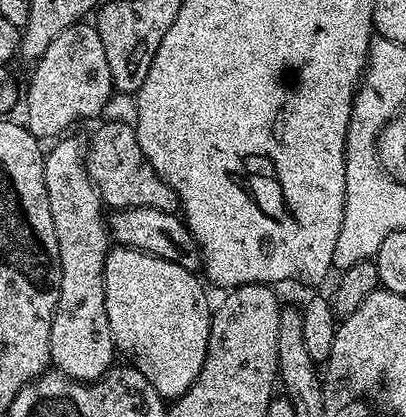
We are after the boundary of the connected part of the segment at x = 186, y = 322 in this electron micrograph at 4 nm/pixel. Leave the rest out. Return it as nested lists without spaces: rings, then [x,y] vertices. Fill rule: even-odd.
[[[113,246],[104,266],[104,292],[106,293],[106,321],[110,321],[110,337],[121,356],[128,355],[127,362],[158,389],[166,401],[174,401],[190,387],[198,377],[202,361],[206,359],[213,308],[208,307],[205,284],[193,272],[174,261],[154,257],[133,247]]]

